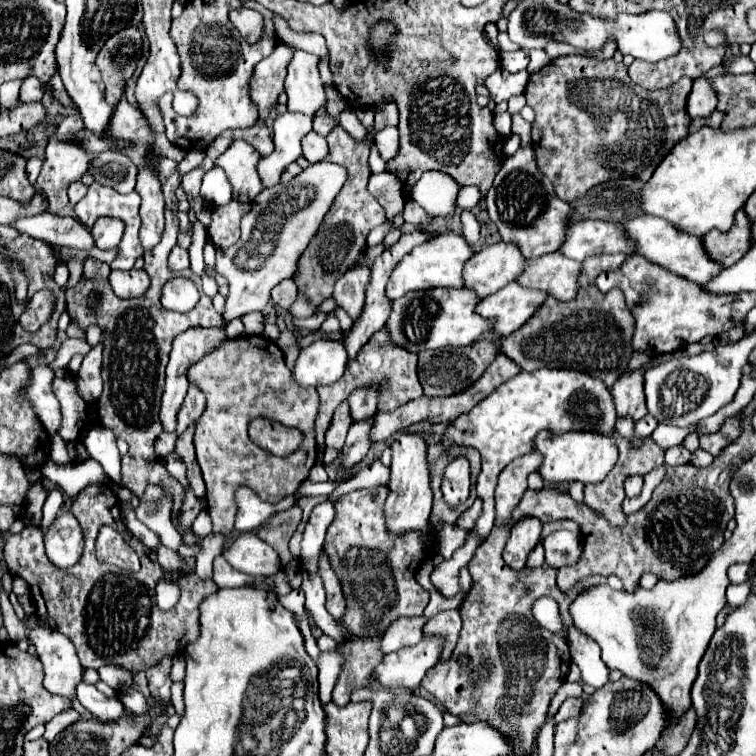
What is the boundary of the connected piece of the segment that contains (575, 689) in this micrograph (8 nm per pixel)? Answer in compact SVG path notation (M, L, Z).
M566 682L566 684L556 692L556 696L554 696L552 704L550 704L548 716L554 716L554 714L558 712L558 708L560 708L560 704L562 704L568 696L582 696L582 686L580 686L580 684L570 684L570 682Z

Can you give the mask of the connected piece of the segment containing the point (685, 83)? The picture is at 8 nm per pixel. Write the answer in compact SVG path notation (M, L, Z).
M584 54L556 58L540 72L530 76L524 96L528 100L528 106L536 112L536 120L532 122L536 164L544 172L544 176L550 178L560 200L572 202L600 182L626 176L626 170L630 178L646 182L660 160L688 134L690 118L686 116L686 96L690 94L692 78L684 76L666 90L656 92L648 92L635 85L628 86L624 84L624 80L630 80L624 62L596 60Z

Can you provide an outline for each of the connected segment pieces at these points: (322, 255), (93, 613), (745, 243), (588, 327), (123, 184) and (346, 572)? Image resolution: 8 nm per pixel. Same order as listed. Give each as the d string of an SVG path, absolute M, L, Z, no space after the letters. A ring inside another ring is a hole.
M388 102L382 110L376 112L378 118L372 126L372 132L366 136L366 140L354 140L342 126L334 128L334 132L328 134L328 144L330 144L330 160L342 164L348 170L348 180L342 188L342 192L336 196L334 206L326 214L326 220L314 240L308 244L304 254L298 260L300 274L296 278L296 284L300 292L304 292L312 302L324 302L326 298L332 296L334 282L346 268L354 266L362 248L366 246L366 236L374 226L380 226L386 216L384 208L380 206L378 200L368 192L368 178L372 176L370 166L368 166L368 156L370 156L370 146L374 142L374 134L380 132L386 126L398 126L398 108L394 102ZM332 218L332 222L328 222Z
M90 484L88 490L82 490L70 506L70 512L78 518L84 530L86 542L84 554L74 568L60 570L48 560L42 532L32 524L4 542L4 560L8 570L30 584L36 614L44 616L46 610L52 626L72 640L84 670L98 670L100 666L116 664L130 672L140 672L160 664L164 656L184 654L186 646L196 642L200 634L200 604L210 594L218 592L218 586L212 580L188 574L184 576L184 592L176 608L162 612L156 606L154 592L156 582L162 576L162 568L156 562L154 550L142 546L142 568L136 574L122 572L96 560L96 536L104 524L112 522L112 508L118 506L116 494L106 484Z
M738 210L734 226L728 232L708 232L702 236L702 246L708 258L722 266L738 262L750 250L750 226L752 222L746 220L746 214Z
M590 286L582 288L570 302L546 298L534 316L518 328L518 332L500 340L500 352L516 362L524 372L538 368L568 368L588 372L590 376L600 378L606 388L612 388L618 376L628 368L632 356L632 334L634 316L626 308L622 292L614 288L608 294L602 294L596 286Z
M116 150L100 152L88 168L88 174L94 176L96 182L116 188L118 192L126 194L132 192L136 186L136 166L128 156Z
M440 442L431 445L427 455L443 455L446 466L455 457L462 455L468 458L472 468L472 488L466 502L455 507L450 507L442 498L443 467L438 464L438 474L432 475L432 518L430 528L422 532L408 532L404 536L390 536L386 532L382 508L386 500L386 486L374 486L374 488L362 488L354 490L346 496L342 496L334 508L336 516L332 524L326 530L326 542L324 552L330 558L330 566L336 572L344 598L346 598L346 614L340 618L340 624L352 634L352 640L338 646L338 652L344 658L342 672L338 676L338 684L332 692L332 702L336 706L346 706L350 702L350 694L354 688L366 688L366 680L370 680L370 672L378 666L378 660L382 660L380 650L380 636L384 630L398 620L400 616L422 616L424 608L428 604L430 594L418 586L414 574L420 568L424 560L434 552L436 548L436 534L440 530L442 522L456 524L458 516L470 508L470 504L476 500L476 476L480 472L480 456L474 452L474 448L447 448L440 446Z

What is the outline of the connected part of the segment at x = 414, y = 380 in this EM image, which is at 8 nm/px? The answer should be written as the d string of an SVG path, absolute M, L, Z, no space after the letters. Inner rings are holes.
M386 330L376 332L368 340L368 344L362 348L362 352L354 360L354 364L348 366L348 370L342 376L342 380L334 382L332 386L318 388L318 394L320 394L320 412L318 412L316 424L314 424L316 446L320 450L324 450L324 434L326 434L326 428L328 428L330 420L332 420L334 410L350 396L352 390L356 390L356 388L370 388L370 384L376 384L378 376L390 376L390 390L384 390L382 398L378 398L378 410L396 410L398 406L402 406L402 404L406 404L410 400L420 398L422 396L422 386L418 382L416 362L418 362L416 354L410 354L410 352L406 352L406 350L390 344L390 336L386 336Z

